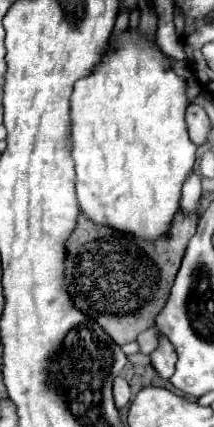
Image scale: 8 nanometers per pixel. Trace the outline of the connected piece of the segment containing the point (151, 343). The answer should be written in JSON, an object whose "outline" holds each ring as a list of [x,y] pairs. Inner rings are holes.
{"outline":[[[151,328],[151,330],[141,332],[141,336],[137,338],[137,342],[139,342],[139,350],[141,350],[143,354],[151,354],[151,352],[157,348],[157,342],[159,342],[157,330]]]}

